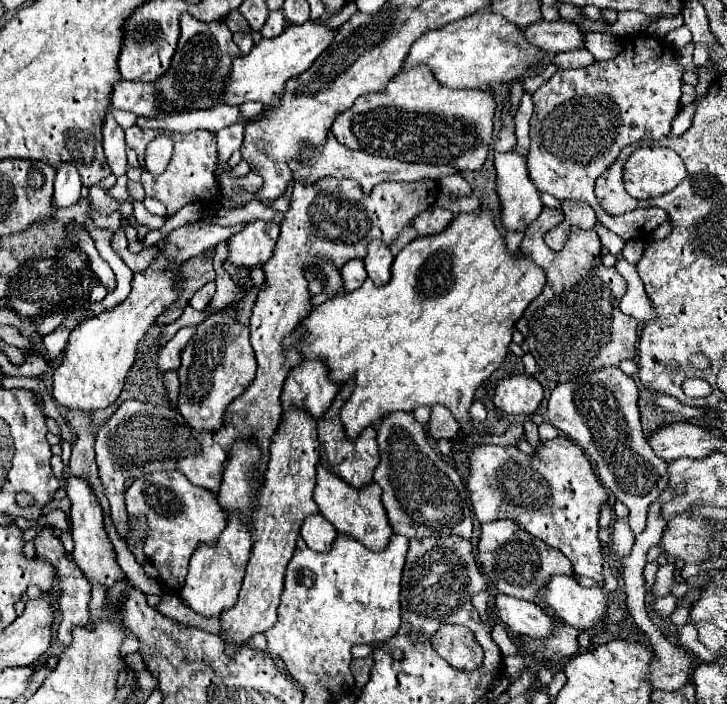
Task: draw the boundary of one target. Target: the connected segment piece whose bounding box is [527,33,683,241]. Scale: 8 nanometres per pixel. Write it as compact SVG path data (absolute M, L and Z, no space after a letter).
M649 33L633 35L625 41L623 49L615 59L609 61L595 61L583 69L559 69L545 85L541 85L533 93L535 111L531 117L531 147L527 155L529 177L535 187L543 193L549 193L561 201L585 201L589 203L597 219L613 233L623 237L625 241L649 237L661 223L669 221L667 211L658 207L640 208L625 213L625 215L611 215L607 213L595 193L595 179L605 171L605 161L615 161L619 151L625 145L637 143L641 139L663 139L671 131L671 121L679 113L679 97L683 85L683 67L677 61L675 49L659 37L649 37Z

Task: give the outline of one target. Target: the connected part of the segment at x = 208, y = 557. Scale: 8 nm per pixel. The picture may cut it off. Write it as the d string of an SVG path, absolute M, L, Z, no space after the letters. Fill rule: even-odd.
M253 437L237 439L231 445L231 451L227 453L223 485L217 495L217 501L227 515L227 527L221 531L215 543L199 543L189 563L189 575L185 579L185 587L179 593L181 601L203 617L219 617L223 609L233 607L237 601L237 593L241 589L241 581L247 569L247 559L251 557L251 539L253 539L251 519L257 511L257 495L265 483L263 473L255 477L261 459L263 453L259 441L255 441Z

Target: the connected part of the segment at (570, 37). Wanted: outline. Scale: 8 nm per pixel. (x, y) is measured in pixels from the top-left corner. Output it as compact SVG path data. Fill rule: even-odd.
M539 19L537 23L523 27L523 35L527 35L527 43L545 53L573 51L583 47L583 33L579 31L579 27L563 19L559 21Z

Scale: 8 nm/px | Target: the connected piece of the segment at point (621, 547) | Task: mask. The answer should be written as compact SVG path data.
M617 519L613 523L613 533L611 533L611 539L613 539L613 553L617 553L619 557L627 555L635 543L635 535L633 531L629 529L629 523L625 519Z

